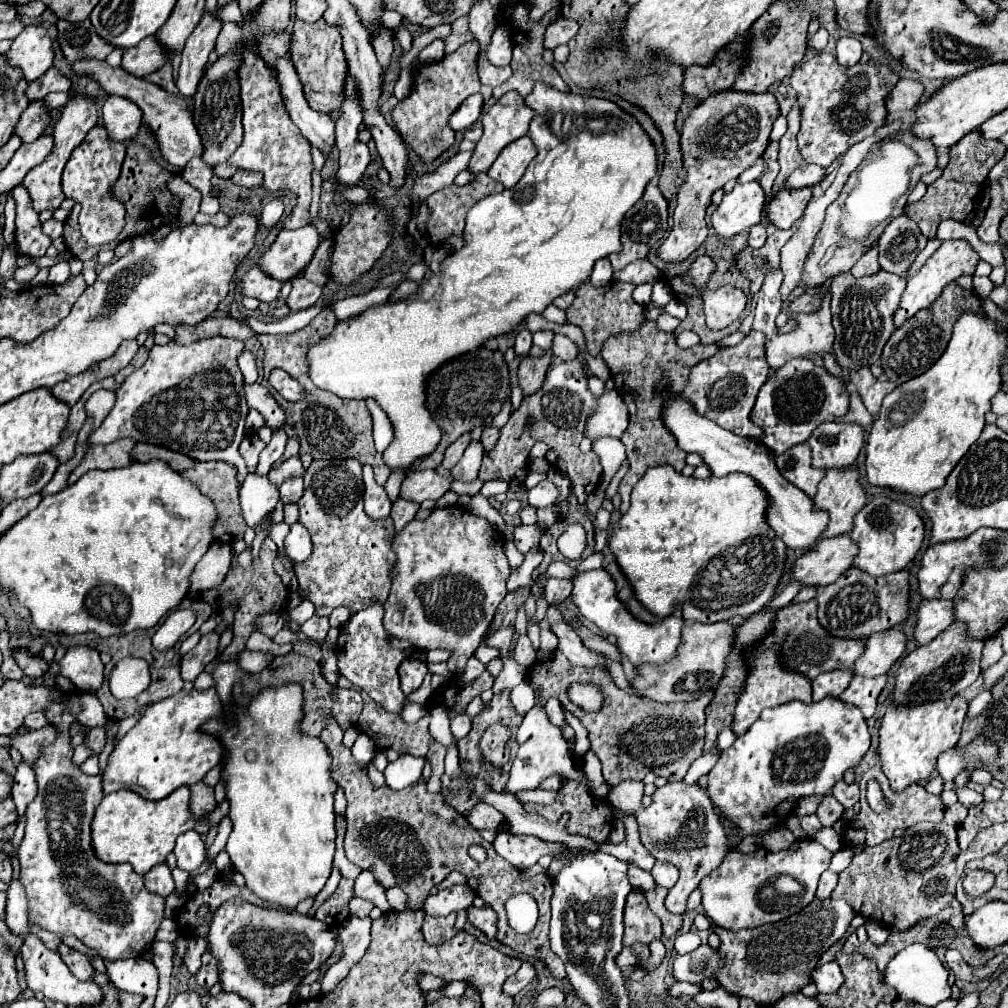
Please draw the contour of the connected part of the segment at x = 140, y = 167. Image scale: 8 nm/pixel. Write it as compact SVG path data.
M138 141L128 143L128 153L126 153L126 159L122 165L122 173L114 185L116 197L122 199L124 205L128 207L128 221L126 221L124 231L114 241L106 245L107 249L114 250L125 239L146 235L146 233L150 233L166 223L172 223L180 215L182 199L176 197L168 189L170 179L172 179L172 173L166 167L162 167L144 145L140 145Z

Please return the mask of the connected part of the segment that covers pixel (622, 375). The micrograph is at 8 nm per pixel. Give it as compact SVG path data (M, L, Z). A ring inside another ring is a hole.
M646 321L636 333L620 333L604 343L600 357L610 367L616 391L620 393L630 415L628 429L622 435L622 443L626 445L626 459L630 463L628 473L618 485L618 493L622 497L622 507L620 507L622 511L626 511L630 505L630 491L634 483L648 469L670 463L676 471L682 471L682 467L686 465L686 453L680 451L674 435L662 423L664 395L678 397L682 393L690 367L696 365L698 361L712 357L716 351L720 351L720 345L696 345L690 349L682 349L676 345L672 333L662 333L654 329L654 321ZM662 381L668 381L668 385L662 387L660 385Z

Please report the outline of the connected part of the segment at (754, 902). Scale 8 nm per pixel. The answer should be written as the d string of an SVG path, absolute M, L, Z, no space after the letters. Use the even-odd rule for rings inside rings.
M800 839L790 849L778 851L778 853L772 853L768 849L756 849L754 853L740 853L740 851L732 849L724 857L722 865L700 881L700 891L702 891L702 901L704 901L702 907L704 907L706 915L718 927L732 929L732 931L738 931L744 927L760 927L766 923L776 923L784 917L790 917L792 913L798 913L814 899L818 879L828 869L830 859L832 859L832 853L812 839ZM778 875L790 875L798 883L802 883L804 895L800 897L800 903L796 903L792 907L782 907L780 911L766 911L760 905L758 893L766 881L770 881Z

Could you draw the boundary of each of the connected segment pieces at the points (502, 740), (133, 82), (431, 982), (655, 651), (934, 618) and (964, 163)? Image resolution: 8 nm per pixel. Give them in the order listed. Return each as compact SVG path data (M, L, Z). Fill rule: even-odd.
M494 723L482 733L478 749L488 763L502 765L502 763L508 763L508 755L504 749L508 739L510 739L510 729L502 723Z
M90 59L90 61L76 61L72 65L74 65L76 73L90 75L92 79L96 79L108 91L108 95L126 97L126 99L134 101L142 109L144 123L148 123L150 129L156 133L158 143L160 143L160 151L162 151L162 155L164 155L166 161L170 161L172 165L184 167L192 157L202 155L204 147L200 143L200 135L198 135L198 131L194 127L192 113L190 113L190 109L188 109L188 105L186 105L186 101L182 97L170 95L160 85L154 85L154 83L148 83L144 79L132 77L122 67L114 69L106 61L94 61L94 59Z
M420 973L418 975L418 985L422 991L428 991L428 989L438 989L444 985L444 981L440 981L438 977L434 975L426 975L426 973Z
M604 569L576 573L572 595L574 595L574 603L580 609L582 619L594 623L602 633L612 633L618 639L616 641L618 649L622 651L622 655L630 659L634 667L646 663L662 665L664 661L672 661L672 657L676 657L676 649L680 647L682 627L684 627L680 605L674 605L674 611L668 617L660 619L658 623L642 623L640 619L632 617L632 613L628 613L628 607L622 605L622 601L618 601L616 583L612 583L612 577Z
M922 601L918 609L916 623L916 639L918 645L928 645L934 637L938 637L950 623L954 623L954 601Z
M980 131L976 133L968 133L968 137L962 137L956 145L952 145L950 153L950 163L944 169L944 173L926 189L926 195L914 203L914 205L906 205L906 213L908 217L912 217L922 235L932 239L936 233L936 227L942 219L956 219L956 221L964 221L964 217L974 211L974 199L978 199L978 195L984 191L984 183L988 179L990 169L1000 161L1000 157L1006 153L1006 147L1002 145L1000 139L992 139L988 141Z

